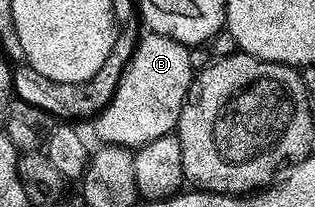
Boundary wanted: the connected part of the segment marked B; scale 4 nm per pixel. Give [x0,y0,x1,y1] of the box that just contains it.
[95,33,194,147]

